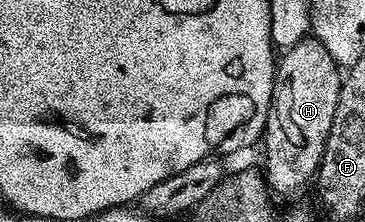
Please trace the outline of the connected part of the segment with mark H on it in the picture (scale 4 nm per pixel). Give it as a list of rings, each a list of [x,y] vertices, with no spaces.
[[[305,38],[297,41],[285,53],[278,56],[275,65],[275,84],[273,97],[267,114],[267,124],[263,130],[261,148],[263,159],[267,162],[265,178],[270,194],[276,200],[295,199],[303,191],[303,186],[316,178],[325,153],[325,141],[329,141],[329,128],[333,125],[333,113],[337,113],[337,97],[341,93],[343,75],[338,63],[329,57],[329,49],[321,41]]]

